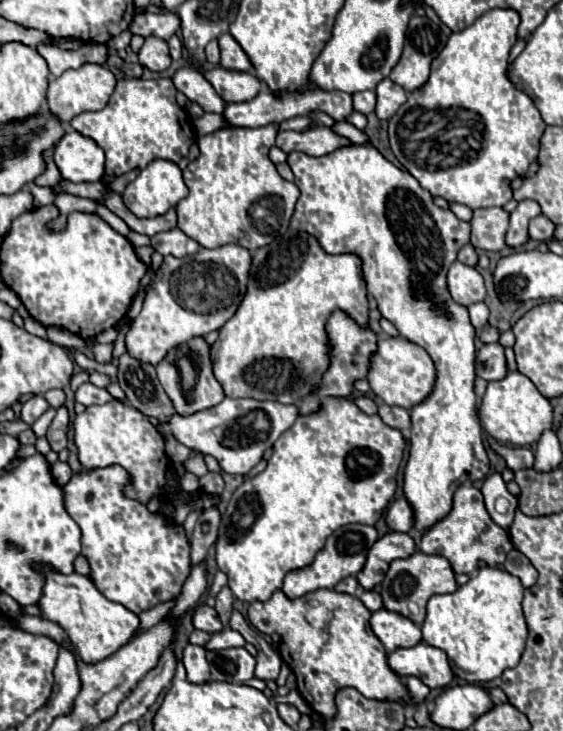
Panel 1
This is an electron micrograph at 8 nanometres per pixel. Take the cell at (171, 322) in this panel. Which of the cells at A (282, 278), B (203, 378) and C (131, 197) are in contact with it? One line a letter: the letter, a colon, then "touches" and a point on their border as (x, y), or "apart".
A: touches (243, 294)
B: touches (177, 344)
C: apart

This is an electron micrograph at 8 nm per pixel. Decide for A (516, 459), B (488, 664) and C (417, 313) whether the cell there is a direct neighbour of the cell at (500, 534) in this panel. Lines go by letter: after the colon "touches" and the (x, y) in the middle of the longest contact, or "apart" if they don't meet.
A: apart
B: touches (487, 565)
C: touches (451, 506)

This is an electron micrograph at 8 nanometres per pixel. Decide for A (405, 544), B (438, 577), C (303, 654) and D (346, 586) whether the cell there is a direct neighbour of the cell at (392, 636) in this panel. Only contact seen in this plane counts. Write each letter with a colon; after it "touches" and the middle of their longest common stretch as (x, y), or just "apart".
A: apart
B: touches (403, 616)
C: touches (376, 635)
D: apart

